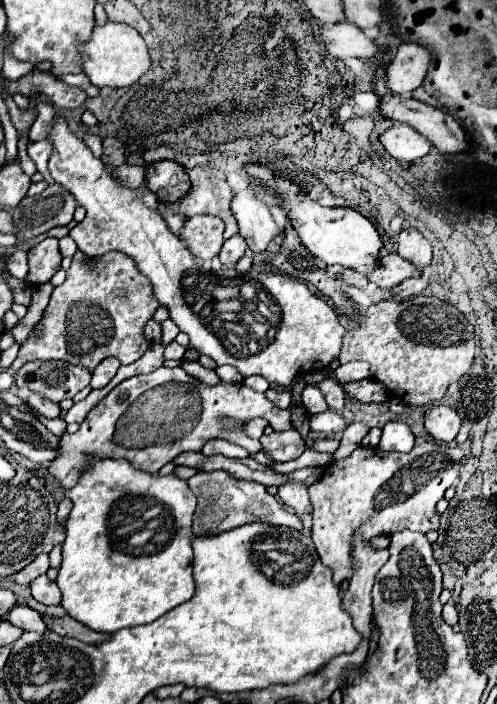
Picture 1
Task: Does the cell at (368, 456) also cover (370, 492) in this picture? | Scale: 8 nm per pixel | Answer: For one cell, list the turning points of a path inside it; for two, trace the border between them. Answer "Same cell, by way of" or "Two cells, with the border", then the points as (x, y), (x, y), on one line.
Same cell, by way of (358, 457)

